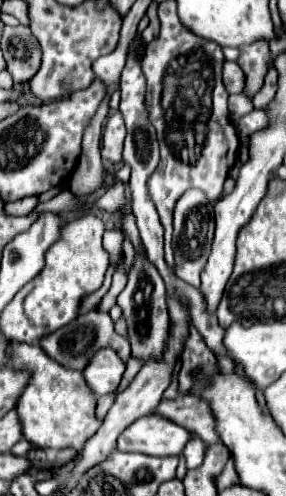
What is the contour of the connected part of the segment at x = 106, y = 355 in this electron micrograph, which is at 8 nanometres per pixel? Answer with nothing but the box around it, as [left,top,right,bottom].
[84,348,126,396]

